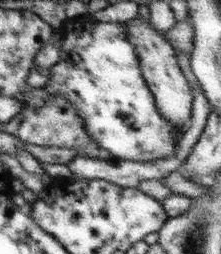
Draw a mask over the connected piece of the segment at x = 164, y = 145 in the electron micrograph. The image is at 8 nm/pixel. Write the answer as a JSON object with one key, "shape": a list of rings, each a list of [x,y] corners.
{"shape":[[[78,20],[69,21],[69,23],[63,28],[61,59],[57,61],[56,65],[49,68],[49,81],[47,81],[47,85],[41,88],[32,88],[32,91],[26,96],[27,102],[33,107],[40,107],[40,103],[44,103],[50,95],[62,95],[62,97],[66,98],[66,101],[70,102],[70,105],[76,107],[77,114],[81,116],[81,119],[85,120],[85,128],[87,128],[89,136],[107,151],[111,158],[127,161],[155,162],[159,159],[169,159],[169,157],[173,157],[173,153],[177,151],[177,145],[180,145],[180,139],[182,138],[183,133],[181,133],[181,130],[175,130],[175,126],[169,123],[169,120],[165,120],[165,117],[161,116],[159,110],[157,110],[153,93],[151,93],[149,86],[142,77],[141,63],[139,63],[137,49],[135,49],[135,45],[129,42],[124,35],[125,23],[113,22],[92,25],[91,21],[85,21],[85,23],[89,23],[89,25],[83,25],[81,21]]]}

